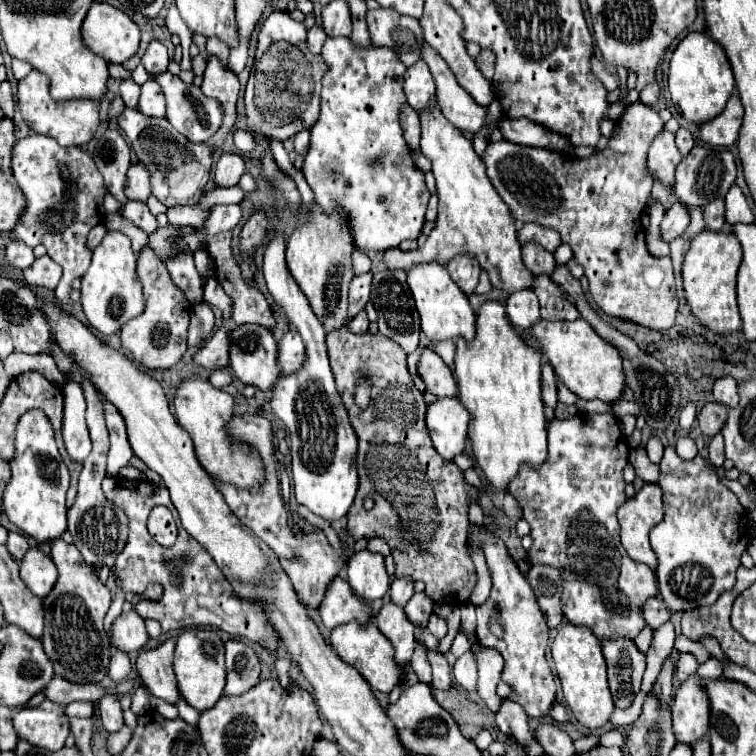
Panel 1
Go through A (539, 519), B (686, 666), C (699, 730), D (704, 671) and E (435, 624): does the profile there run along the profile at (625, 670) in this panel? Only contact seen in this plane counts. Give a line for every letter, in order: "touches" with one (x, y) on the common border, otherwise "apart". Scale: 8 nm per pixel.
A: touches (618, 638)
B: apart
C: apart
D: apart
E: apart

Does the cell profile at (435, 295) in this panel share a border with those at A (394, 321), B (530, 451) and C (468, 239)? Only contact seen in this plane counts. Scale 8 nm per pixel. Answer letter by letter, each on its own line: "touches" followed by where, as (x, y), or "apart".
A: touches (414, 301)
B: touches (474, 330)
C: touches (427, 261)

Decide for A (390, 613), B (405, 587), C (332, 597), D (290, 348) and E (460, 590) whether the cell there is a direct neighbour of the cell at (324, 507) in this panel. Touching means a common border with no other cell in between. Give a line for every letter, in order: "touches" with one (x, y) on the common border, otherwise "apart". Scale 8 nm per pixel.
A: apart
B: apart
C: apart
D: touches (305, 352)
E: touches (348, 418)

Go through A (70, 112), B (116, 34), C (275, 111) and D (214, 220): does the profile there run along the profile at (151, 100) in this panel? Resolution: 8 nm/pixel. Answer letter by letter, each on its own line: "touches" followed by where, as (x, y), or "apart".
A: apart
B: apart
C: apart
D: apart

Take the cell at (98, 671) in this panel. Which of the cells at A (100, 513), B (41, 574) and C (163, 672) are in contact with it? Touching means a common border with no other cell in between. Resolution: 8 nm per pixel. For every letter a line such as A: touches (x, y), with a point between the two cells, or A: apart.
A: touches (83, 558)
B: touches (57, 575)
C: apart

